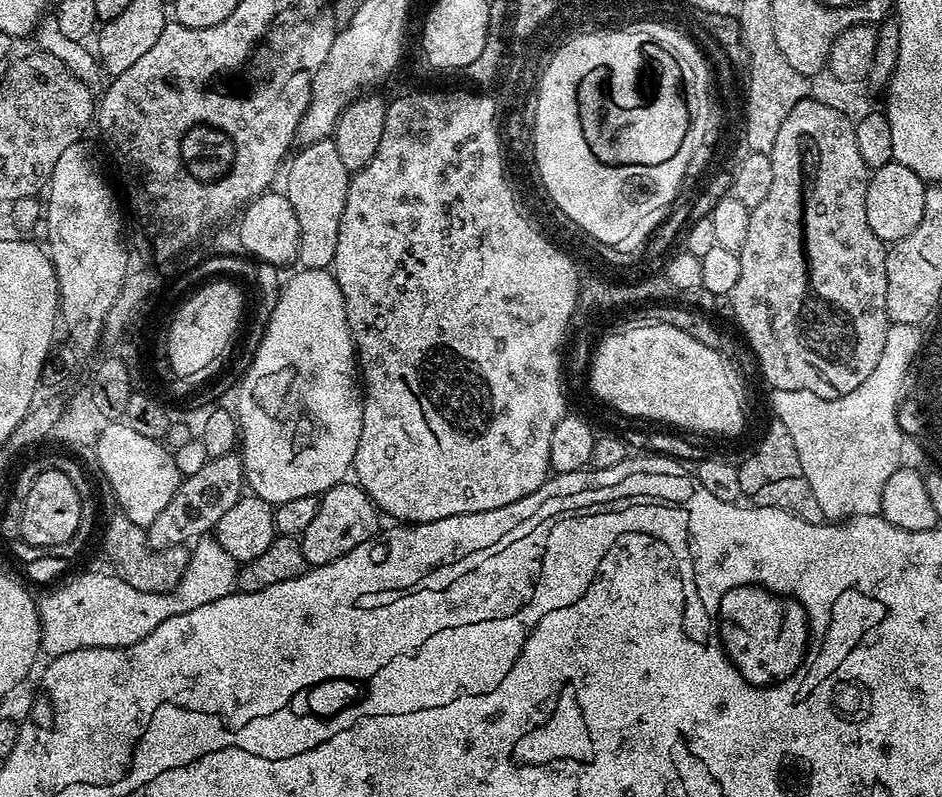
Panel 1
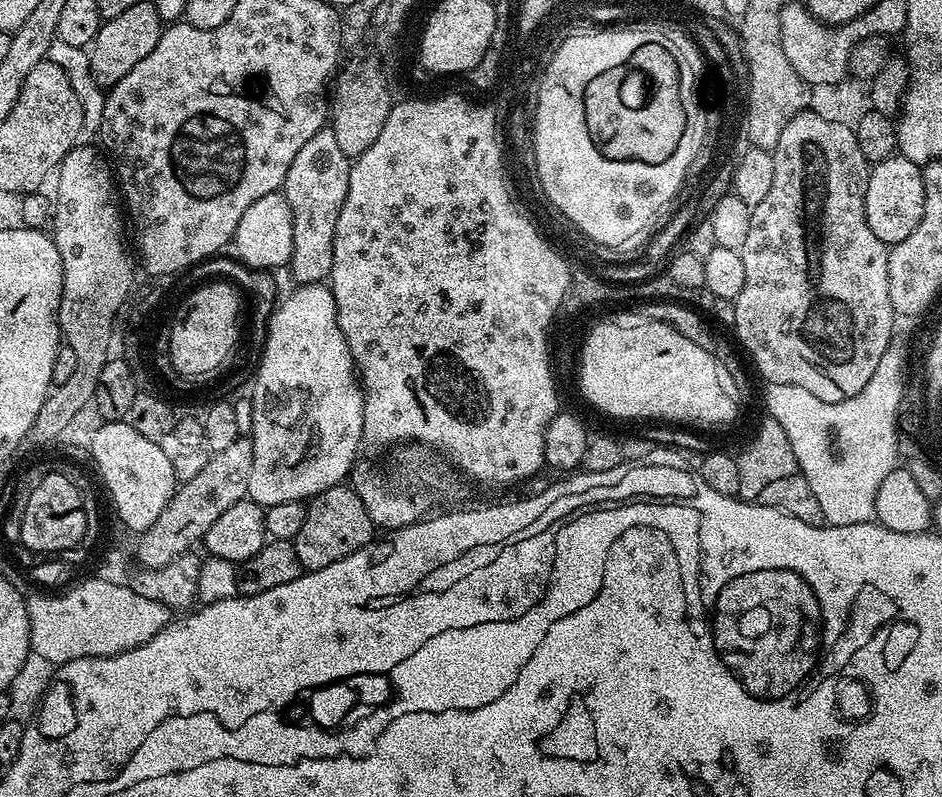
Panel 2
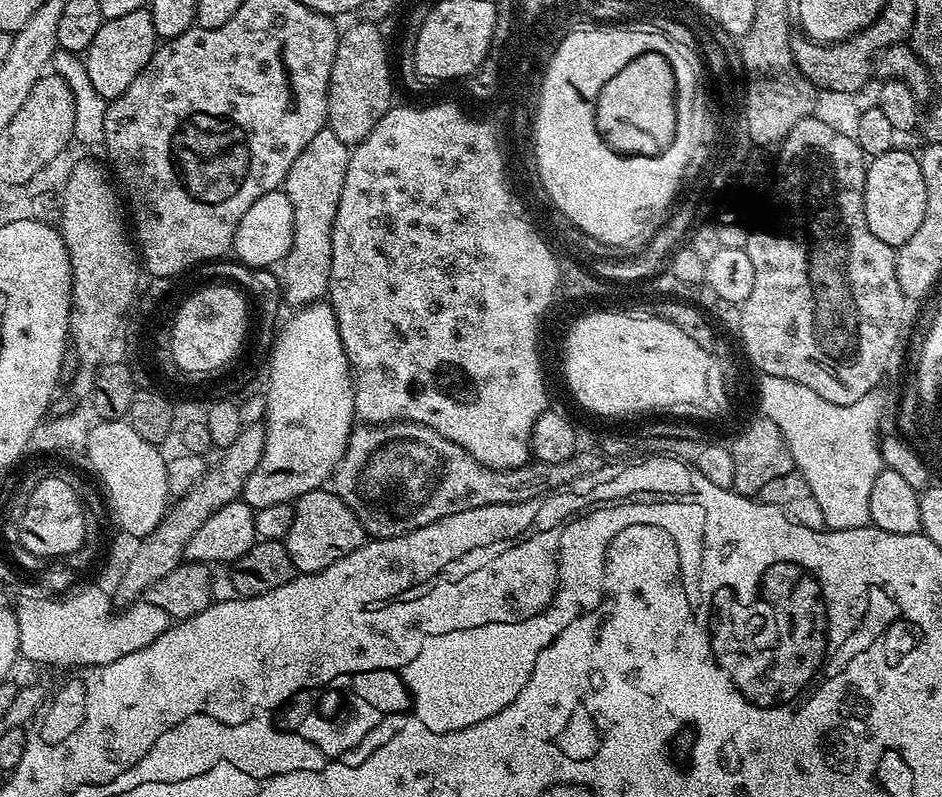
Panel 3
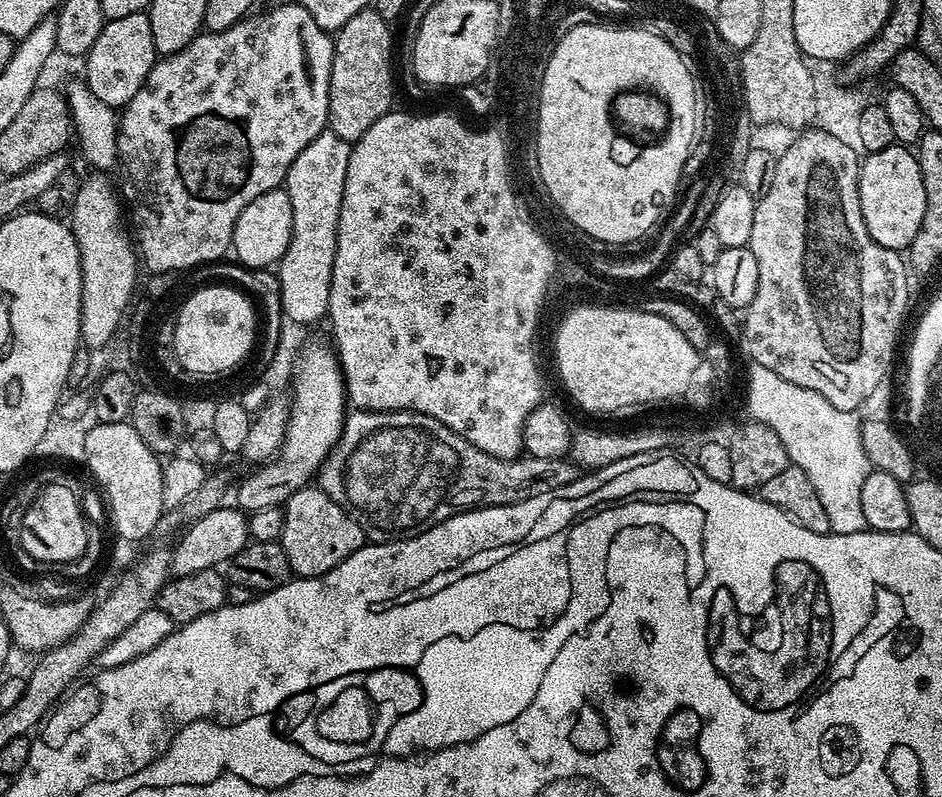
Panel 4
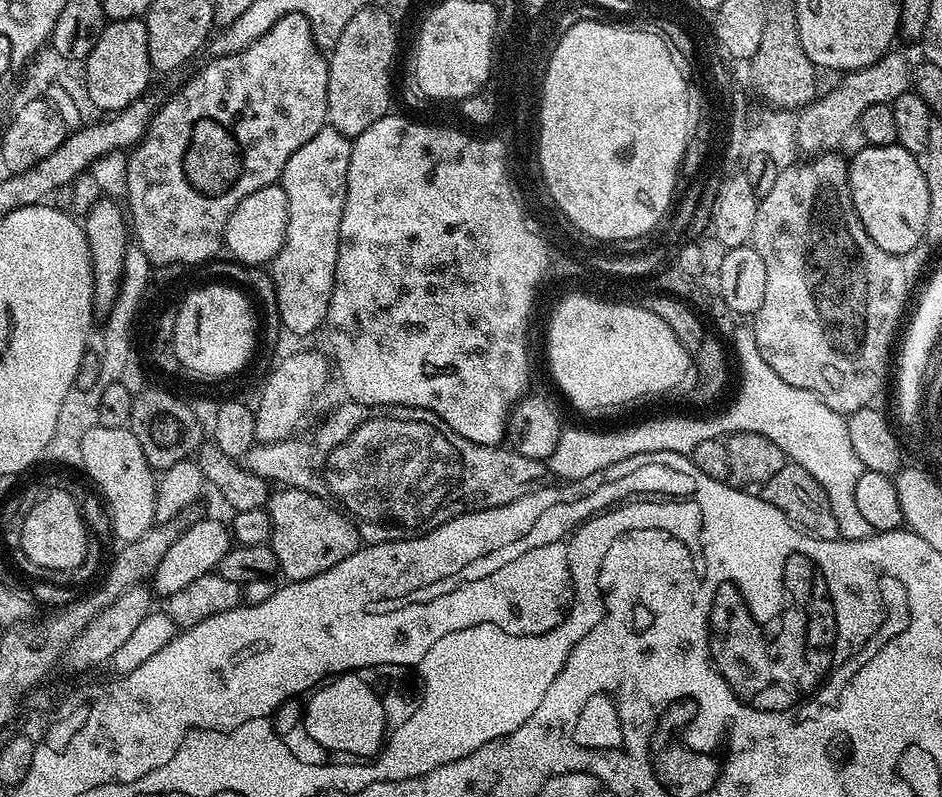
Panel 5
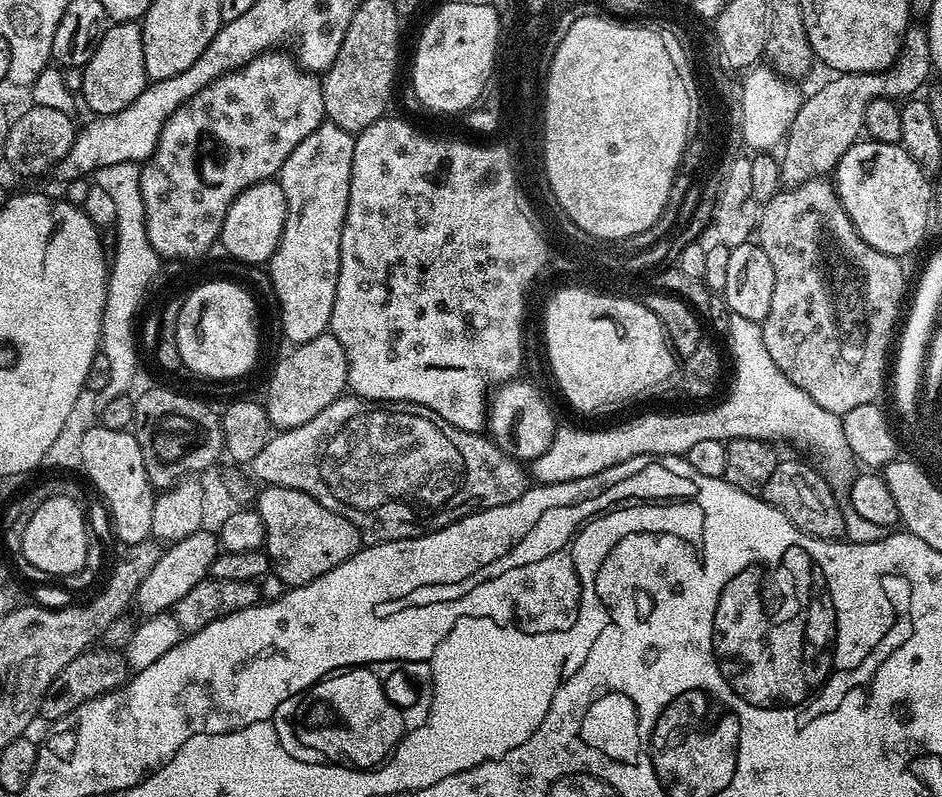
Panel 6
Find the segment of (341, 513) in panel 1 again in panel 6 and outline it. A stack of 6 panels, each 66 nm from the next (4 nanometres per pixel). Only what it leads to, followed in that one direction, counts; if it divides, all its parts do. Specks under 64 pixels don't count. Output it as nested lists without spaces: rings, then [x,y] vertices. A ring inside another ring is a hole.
[[[261,487],[254,507],[262,518],[262,526],[266,526],[263,551],[268,553],[271,575],[276,575],[288,588],[314,582],[314,578],[334,570],[334,566],[346,562],[362,547],[358,530],[345,516],[326,510],[326,506],[302,490]]]

